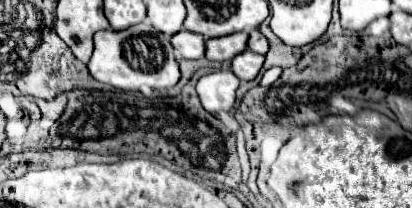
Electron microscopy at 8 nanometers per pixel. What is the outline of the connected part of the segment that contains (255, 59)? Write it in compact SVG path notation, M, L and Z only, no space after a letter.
M244 50L232 60L232 72L240 80L254 80L262 70L262 64L264 64L264 56L254 54L252 50Z

